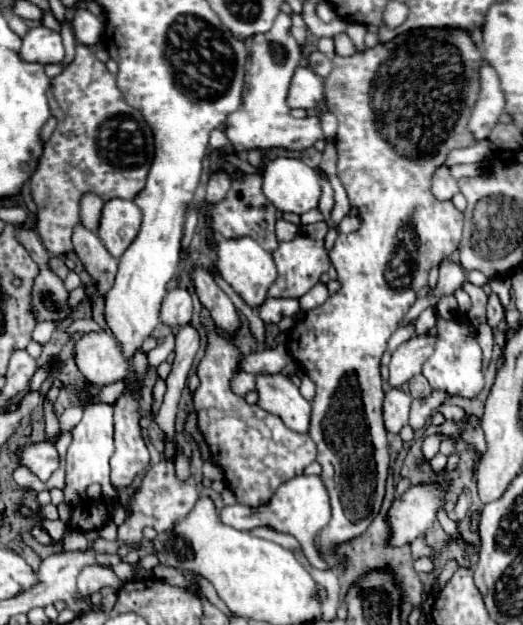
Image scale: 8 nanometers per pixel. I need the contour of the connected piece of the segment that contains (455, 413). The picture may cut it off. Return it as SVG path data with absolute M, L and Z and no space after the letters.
M443 403L443 405L439 407L439 411L443 413L445 419L453 419L453 421L461 421L461 419L463 419L463 411L461 411L459 407L455 407L455 405Z

